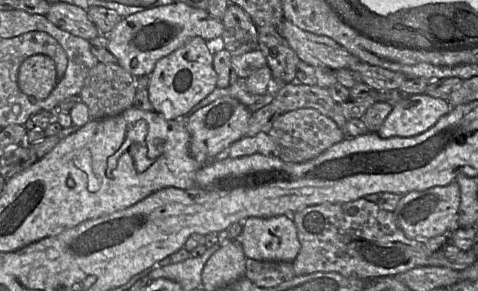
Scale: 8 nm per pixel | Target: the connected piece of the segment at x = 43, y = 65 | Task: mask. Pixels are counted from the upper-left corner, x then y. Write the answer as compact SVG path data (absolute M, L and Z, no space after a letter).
M35 54L21 64L18 73L18 85L27 96L37 100L45 99L56 84L56 66L49 56Z

